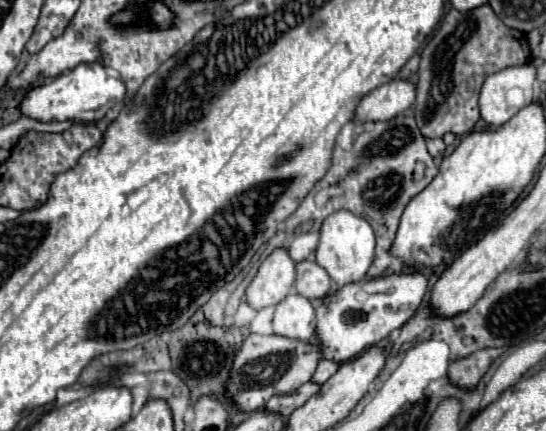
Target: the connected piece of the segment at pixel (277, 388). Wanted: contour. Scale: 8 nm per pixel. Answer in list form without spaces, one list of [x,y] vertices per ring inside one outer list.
[[[248,335],[232,363],[228,397],[244,411],[262,409],[272,395],[294,393],[300,385],[310,381],[322,359],[324,351],[316,343],[280,335]]]

